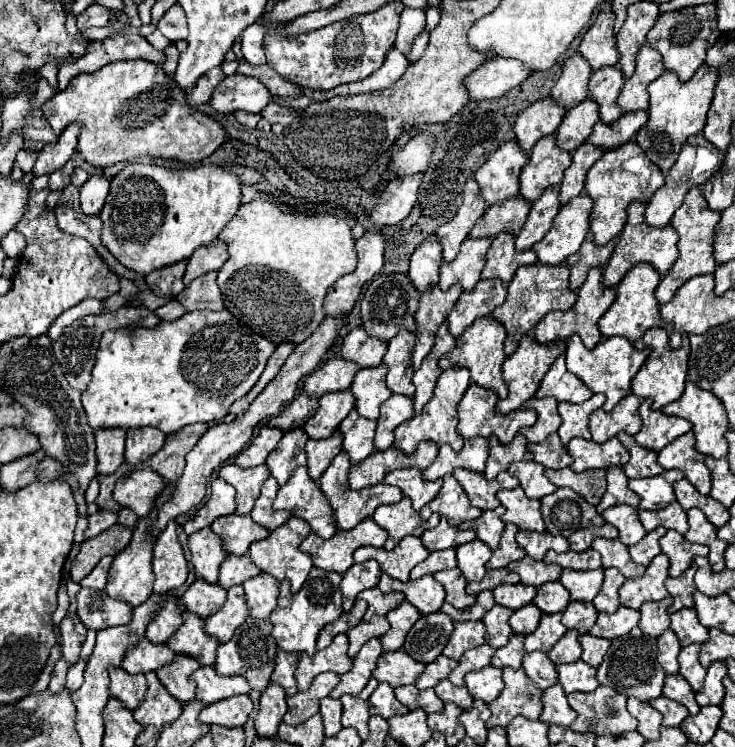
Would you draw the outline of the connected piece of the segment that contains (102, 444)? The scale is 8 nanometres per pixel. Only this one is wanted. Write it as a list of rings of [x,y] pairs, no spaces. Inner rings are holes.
[[[99,429],[95,433],[95,455],[97,455],[97,473],[113,475],[123,463],[125,453],[125,431],[123,429]]]

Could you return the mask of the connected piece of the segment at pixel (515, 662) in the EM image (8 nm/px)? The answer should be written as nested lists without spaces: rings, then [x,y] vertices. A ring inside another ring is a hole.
[[[511,635],[509,637],[509,643],[499,647],[491,659],[491,665],[493,667],[511,667],[511,669],[519,669],[521,667],[521,661],[523,661],[523,655],[525,655],[525,649],[523,649],[523,635]]]

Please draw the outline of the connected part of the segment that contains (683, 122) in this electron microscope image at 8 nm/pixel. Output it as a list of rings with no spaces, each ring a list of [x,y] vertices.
[[[701,65],[697,69],[697,73],[681,83],[679,75],[673,71],[665,71],[661,77],[657,77],[649,87],[649,95],[651,95],[651,107],[649,107],[649,121],[643,129],[639,129],[639,133],[635,135],[637,145],[645,151],[645,155],[663,171],[667,173],[677,157],[679,151],[683,147],[683,143],[691,137],[703,131],[705,127],[705,119],[707,119],[707,111],[709,105],[713,101],[713,91],[717,85],[719,73],[709,67],[709,65]]]

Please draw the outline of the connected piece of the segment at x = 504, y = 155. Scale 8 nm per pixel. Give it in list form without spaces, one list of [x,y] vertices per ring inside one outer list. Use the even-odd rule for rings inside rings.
[[[507,141],[477,169],[475,179],[487,205],[519,195],[519,173],[527,165],[529,155],[521,151],[517,141]]]

